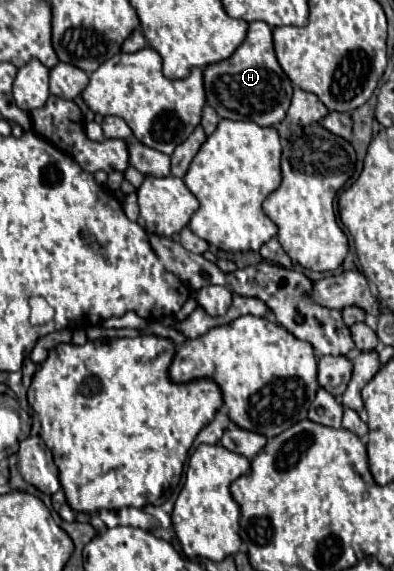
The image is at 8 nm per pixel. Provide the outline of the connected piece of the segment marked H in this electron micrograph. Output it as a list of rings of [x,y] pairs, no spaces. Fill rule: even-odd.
[[[251,21],[245,41],[229,59],[207,65],[203,69],[203,81],[207,105],[211,105],[219,117],[255,121],[263,127],[275,125],[287,115],[289,99],[293,95],[293,85],[275,57],[271,27],[265,21]]]

